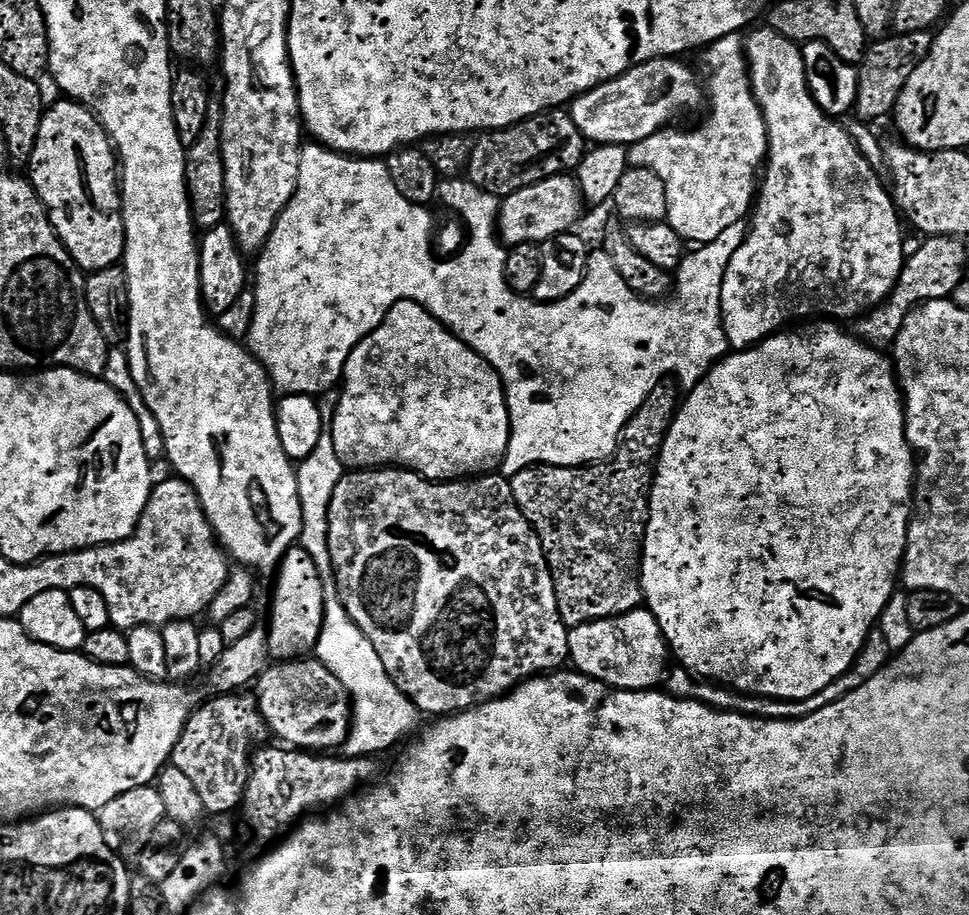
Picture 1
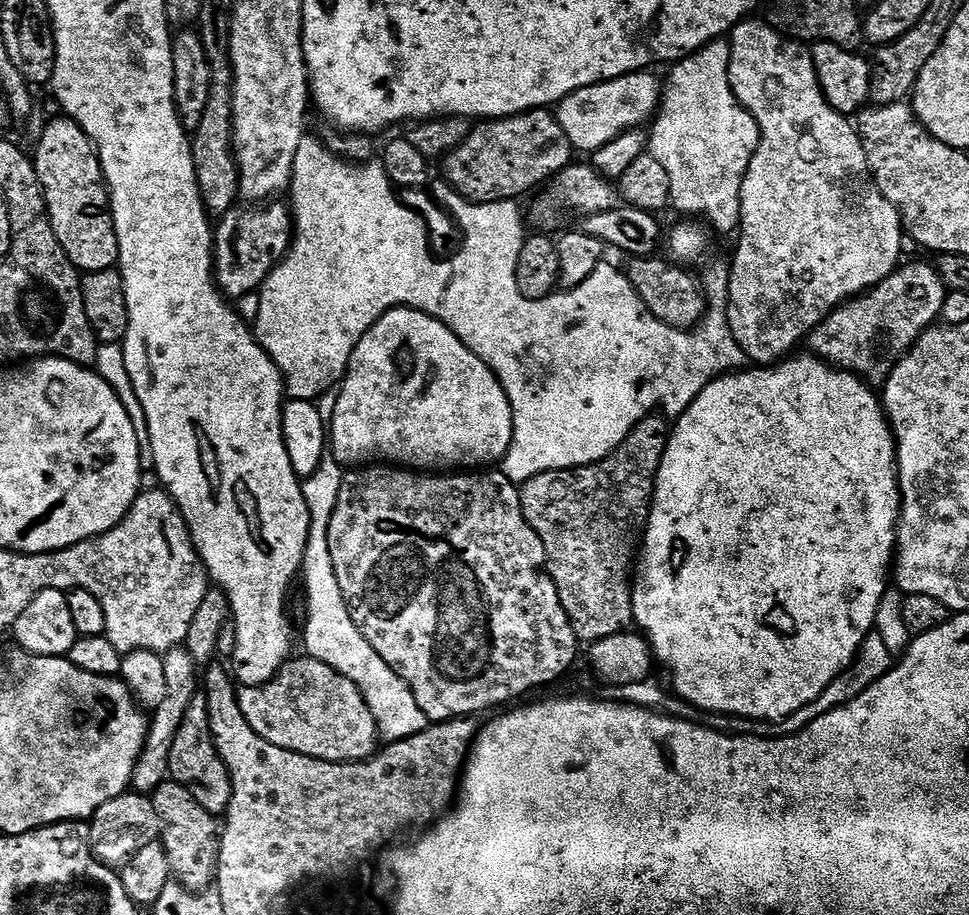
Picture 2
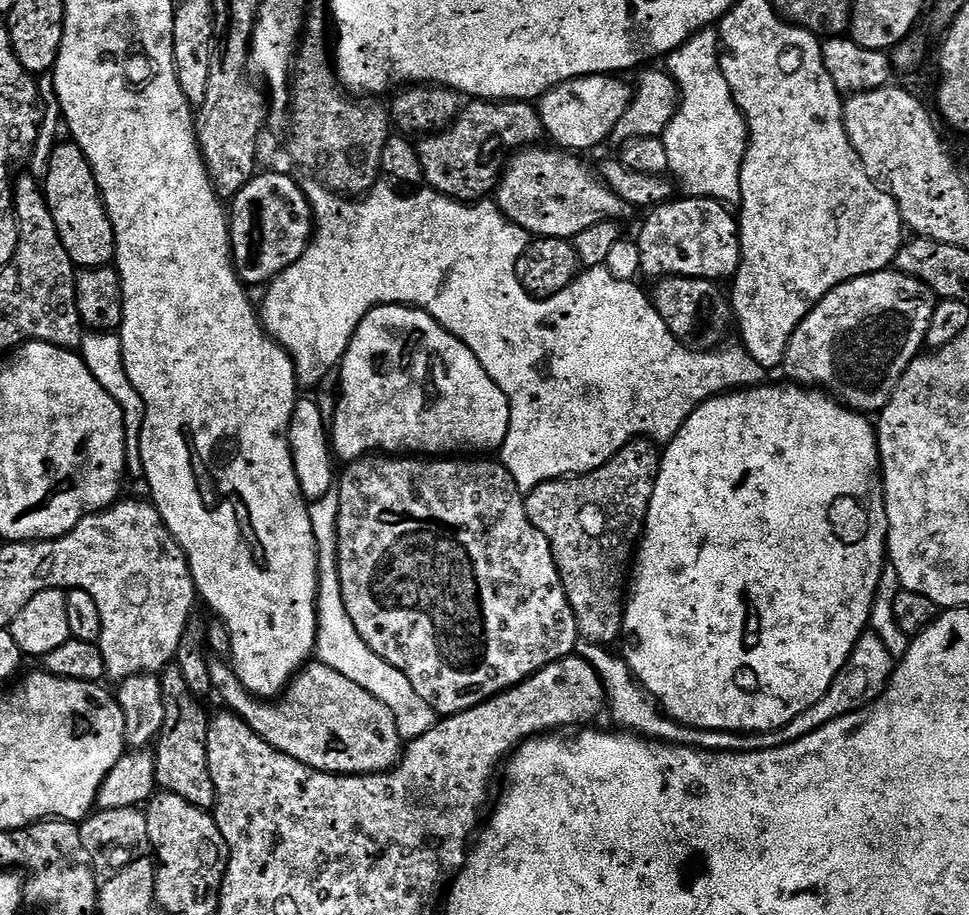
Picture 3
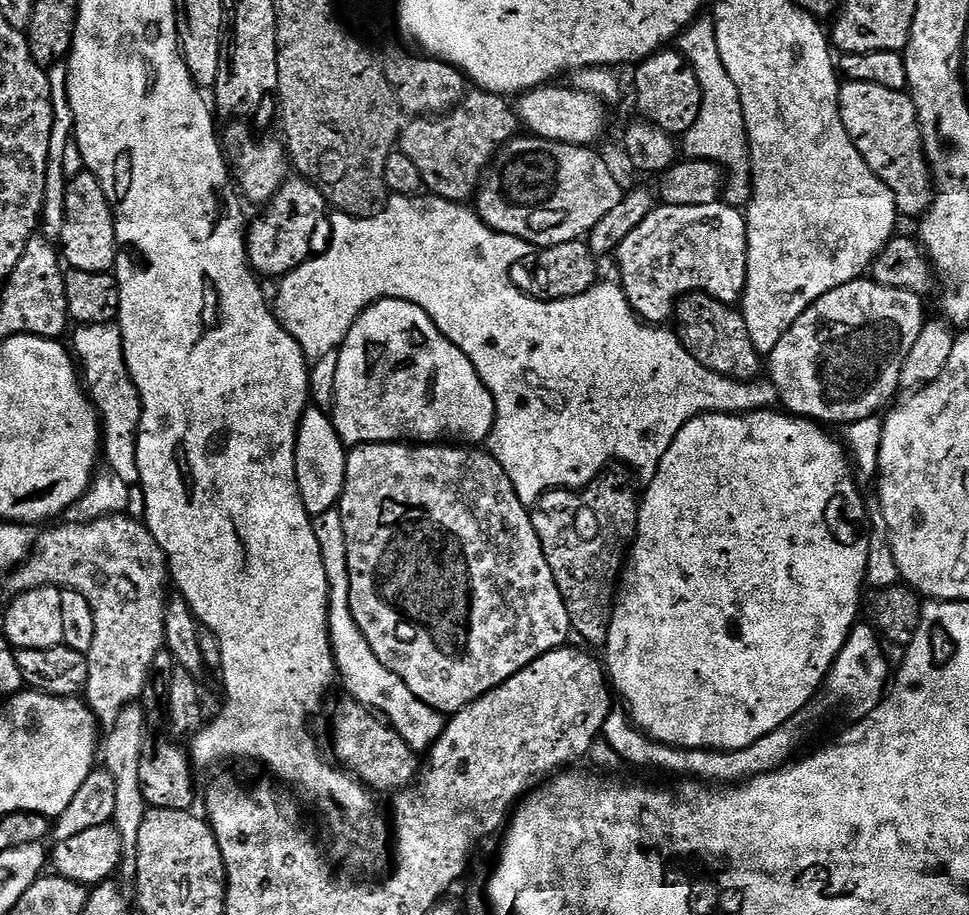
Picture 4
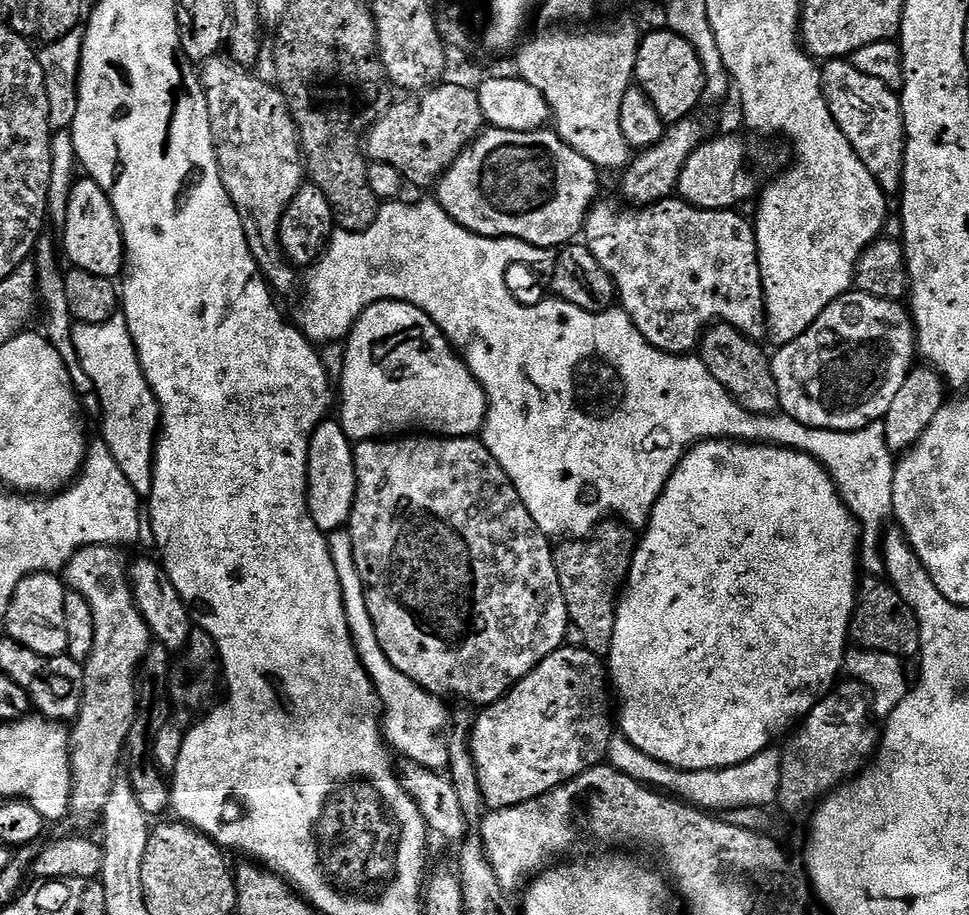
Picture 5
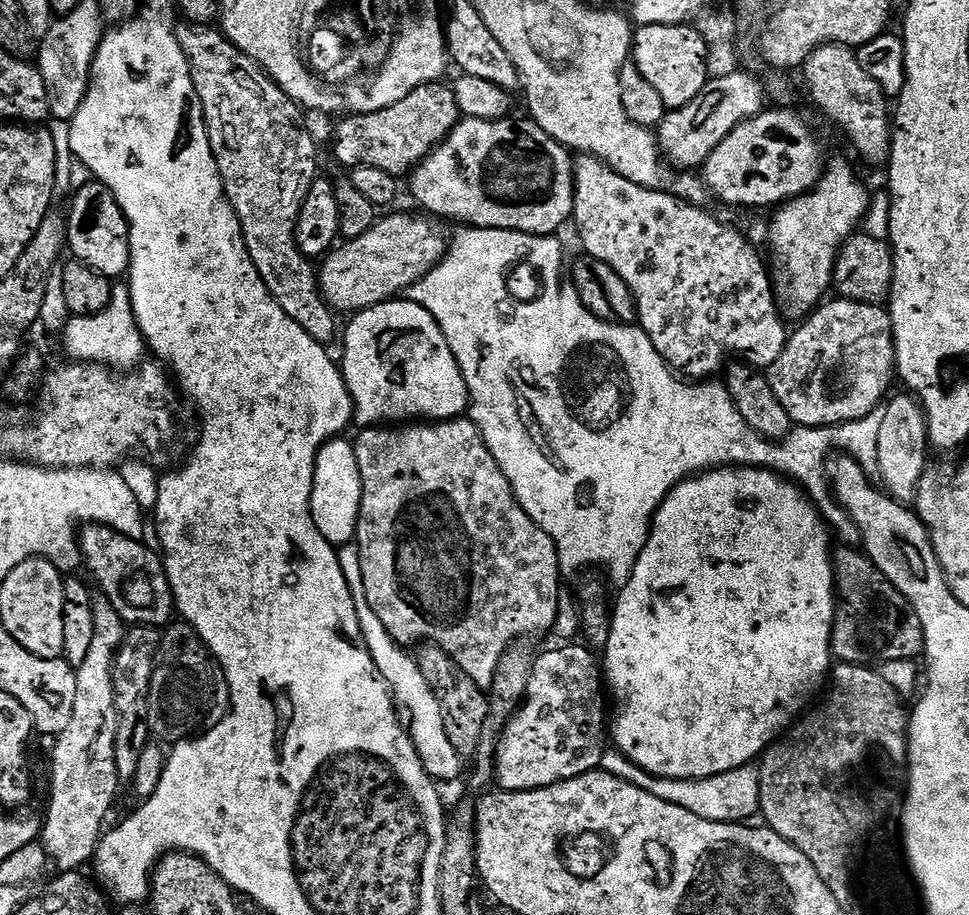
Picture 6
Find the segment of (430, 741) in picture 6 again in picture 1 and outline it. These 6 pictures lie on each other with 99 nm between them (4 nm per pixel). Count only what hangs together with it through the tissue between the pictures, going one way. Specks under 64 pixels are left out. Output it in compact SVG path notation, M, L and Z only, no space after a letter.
M326 426L322 430L322 438L318 438L318 446L314 446L314 454L299 461L296 468L298 494L302 502L302 530L298 544L314 560L317 574L324 584L324 621L314 651L315 659L323 663L326 669L338 678L351 700L351 728L347 740L342 745L343 755L348 758L353 756L376 758L379 757L379 752L394 747L403 736L411 737L417 731L418 713L410 698L406 698L406 694L398 690L390 674L386 674L386 666L382 666L382 658L378 658L378 650L374 650L366 634L358 630L358 626L352 621L350 614L346 614L340 597L336 594L336 582L332 575L332 559L328 545L330 534L328 515L330 498L334 498L334 486L338 486L345 471L344 463L334 451L331 427Z

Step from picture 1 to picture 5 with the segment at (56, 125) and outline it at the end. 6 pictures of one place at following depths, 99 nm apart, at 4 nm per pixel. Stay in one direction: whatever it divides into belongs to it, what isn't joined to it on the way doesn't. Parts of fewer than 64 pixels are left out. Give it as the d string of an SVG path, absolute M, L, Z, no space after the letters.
M91 178L77 179L70 190L69 202L66 206L66 224L62 231L62 252L68 255L68 264L74 268L81 268L90 274L98 274L102 278L115 281L124 271L124 239L120 233L120 223L114 214L114 206L110 198Z

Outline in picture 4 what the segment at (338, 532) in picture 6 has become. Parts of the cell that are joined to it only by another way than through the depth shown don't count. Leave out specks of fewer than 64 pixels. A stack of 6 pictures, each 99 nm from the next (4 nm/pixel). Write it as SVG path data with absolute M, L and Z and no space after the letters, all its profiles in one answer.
M316 406L309 407L302 418L296 439L296 481L309 516L321 516L339 505L346 482L347 461L346 446L342 438L338 438L338 430L334 430L331 415L325 409L323 412Z

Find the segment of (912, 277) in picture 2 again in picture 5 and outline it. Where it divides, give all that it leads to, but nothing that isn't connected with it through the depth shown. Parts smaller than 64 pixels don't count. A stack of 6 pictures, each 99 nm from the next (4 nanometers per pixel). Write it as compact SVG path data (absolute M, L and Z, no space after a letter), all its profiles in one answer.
M855 290L842 294L834 302L830 302L830 306L826 306L826 310L822 310L822 314L818 314L818 318L814 318L811 326L802 334L798 334L798 338L794 338L794 342L779 345L775 351L776 356L774 352L771 357L772 373L774 374L774 382L778 386L778 398L780 399L780 408L783 415L792 416L798 422L802 422L811 428L825 428L835 432L857 432L859 428L865 428L871 424L883 421L884 416L894 402L894 394L898 394L898 389L901 388L902 382L906 382L909 372L914 367L912 359L917 359L918 356L916 330L912 327L909 309L899 300L874 298L870 294Z

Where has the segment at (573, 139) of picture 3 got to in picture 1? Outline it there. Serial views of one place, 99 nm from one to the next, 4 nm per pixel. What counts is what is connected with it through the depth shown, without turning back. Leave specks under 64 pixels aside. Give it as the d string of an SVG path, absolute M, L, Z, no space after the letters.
M680 58L651 60L634 66L616 80L607 80L594 90L576 97L570 105L574 126L593 145L622 144L631 146L650 138L650 134L663 132L673 123L675 116L705 103L706 92L696 72Z

